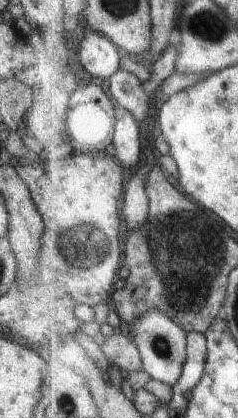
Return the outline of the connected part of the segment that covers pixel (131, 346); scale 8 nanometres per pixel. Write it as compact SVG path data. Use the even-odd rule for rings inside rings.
M123 333L107 338L101 348L124 375L130 375L144 368L142 352L137 341L131 340L129 336L123 336Z

